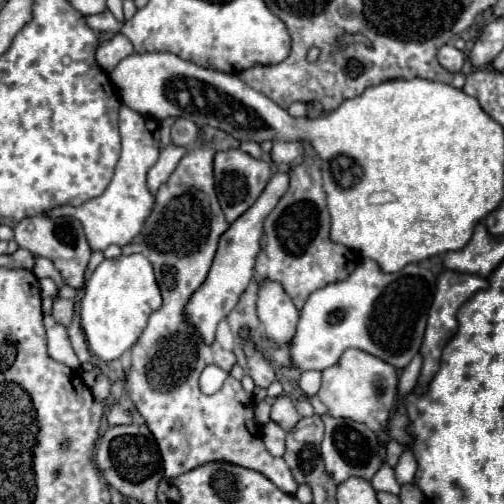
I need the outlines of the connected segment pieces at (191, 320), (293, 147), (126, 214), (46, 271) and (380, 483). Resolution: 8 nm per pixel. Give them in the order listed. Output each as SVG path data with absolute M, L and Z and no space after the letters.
M281 170L281 172L277 172L269 180L267 188L257 198L257 202L243 216L239 216L227 228L227 232L221 236L219 248L217 248L217 254L215 254L215 260L211 264L211 270L209 270L205 282L193 292L193 296L185 304L185 320L187 320L187 324L191 324L201 334L201 338L203 338L205 344L211 344L213 342L217 324L235 308L239 296L249 286L249 282L253 278L253 272L255 272L253 270L255 268L255 258L257 258L257 252L261 250L259 248L261 224L263 224L265 216L275 208L277 200L285 194L285 188L289 188L289 174L287 174L287 170Z
M273 142L271 160L277 166L289 166L291 162L299 160L303 156L303 144L301 142Z
M121 106L119 130L121 130L121 156L115 166L113 180L109 182L109 186L101 194L101 198L85 202L83 206L79 206L75 210L77 218L83 222L83 230L85 230L91 252L103 252L111 244L117 244L117 246L129 244L141 232L141 228L153 208L153 194L147 190L143 176L147 176L147 170L159 158L157 122L149 120L149 118L145 120L141 114L133 112L131 108Z
M35 258L35 268L33 268L33 274L37 278L45 278L45 276L51 276L57 284L57 290L61 290L65 286L63 282L63 276L59 274L59 270L53 266L51 260L45 260L45 258Z
M389 466L381 468L371 484L373 484L375 490L389 490L391 494L393 494L393 492L399 494L399 484L395 484L395 488L393 488L393 470L391 470Z

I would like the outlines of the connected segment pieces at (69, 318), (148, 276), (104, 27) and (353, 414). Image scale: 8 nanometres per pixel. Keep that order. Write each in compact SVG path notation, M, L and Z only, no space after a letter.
M57 298L53 304L53 318L63 324L65 328L69 328L69 324L73 322L75 316L75 304L73 300L65 300L65 298Z
M143 254L103 260L91 274L81 300L81 328L89 350L103 362L117 360L139 340L147 318L161 306L161 292L153 276L153 266Z
M105 10L103 14L97 14L97 16L87 16L87 24L95 32L119 32L123 26L123 22L115 20L109 10Z
M351 348L343 352L333 368L323 370L323 384L317 396L329 408L331 416L357 420L379 432L387 426L389 416L393 414L393 404L397 400L397 370L367 352Z

